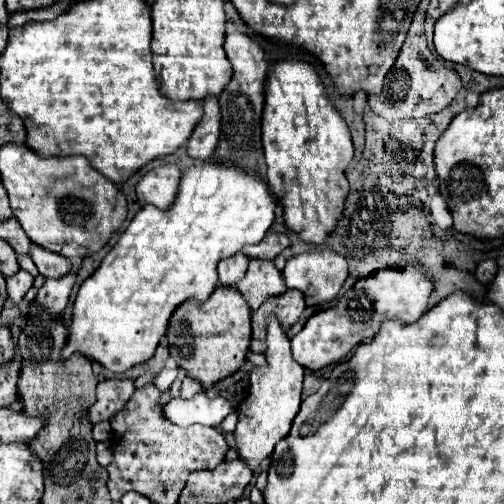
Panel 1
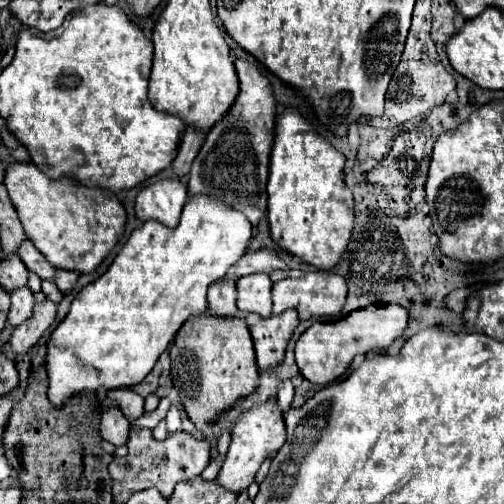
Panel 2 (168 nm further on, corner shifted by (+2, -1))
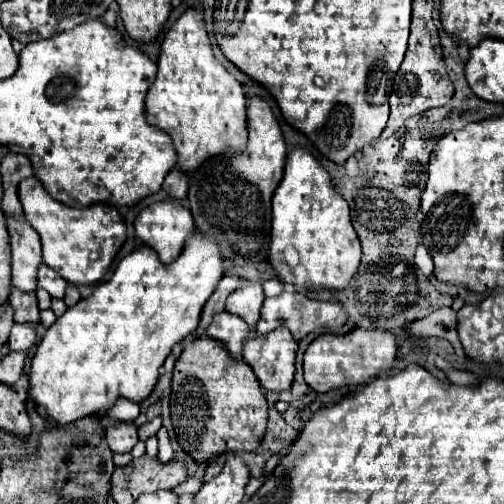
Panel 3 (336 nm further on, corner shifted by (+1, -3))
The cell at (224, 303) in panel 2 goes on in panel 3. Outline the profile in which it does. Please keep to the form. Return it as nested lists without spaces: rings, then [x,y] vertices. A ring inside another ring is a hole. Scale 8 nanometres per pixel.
[[[222,311],[222,313],[216,313],[208,331],[206,331],[210,337],[222,341],[230,353],[234,357],[240,357],[240,351],[242,351],[242,343],[246,339],[246,335],[250,333],[246,321],[230,311]]]

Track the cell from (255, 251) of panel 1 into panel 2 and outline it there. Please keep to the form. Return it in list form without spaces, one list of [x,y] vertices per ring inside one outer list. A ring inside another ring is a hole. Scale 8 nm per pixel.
[[[271,249],[247,251],[227,273],[227,279],[241,279],[249,273],[271,273],[273,269],[285,269],[285,263]]]

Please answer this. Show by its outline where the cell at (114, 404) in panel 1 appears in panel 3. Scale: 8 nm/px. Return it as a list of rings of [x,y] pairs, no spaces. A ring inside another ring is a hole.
[[[122,421],[118,425],[112,425],[106,429],[106,441],[108,447],[114,453],[128,453],[136,443],[138,443],[138,433],[136,433],[136,425]]]

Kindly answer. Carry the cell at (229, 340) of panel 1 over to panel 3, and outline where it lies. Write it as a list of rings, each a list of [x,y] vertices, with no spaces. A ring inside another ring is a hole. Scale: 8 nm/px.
[[[208,335],[194,337],[176,359],[170,411],[182,449],[196,461],[212,461],[226,451],[256,449],[268,417],[266,397],[252,367],[244,359],[234,359],[226,345]]]

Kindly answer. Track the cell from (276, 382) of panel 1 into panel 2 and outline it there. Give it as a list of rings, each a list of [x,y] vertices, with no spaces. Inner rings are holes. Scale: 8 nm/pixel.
[[[275,399],[243,413],[239,417],[235,429],[233,429],[233,439],[231,439],[227,457],[221,465],[221,471],[219,471],[215,481],[221,487],[225,487],[225,491],[231,491],[231,493],[239,495],[241,491],[245,491],[253,483],[257,469],[269,457],[269,453],[281,449],[283,443],[285,443],[285,419],[283,419],[283,413],[281,413]]]

